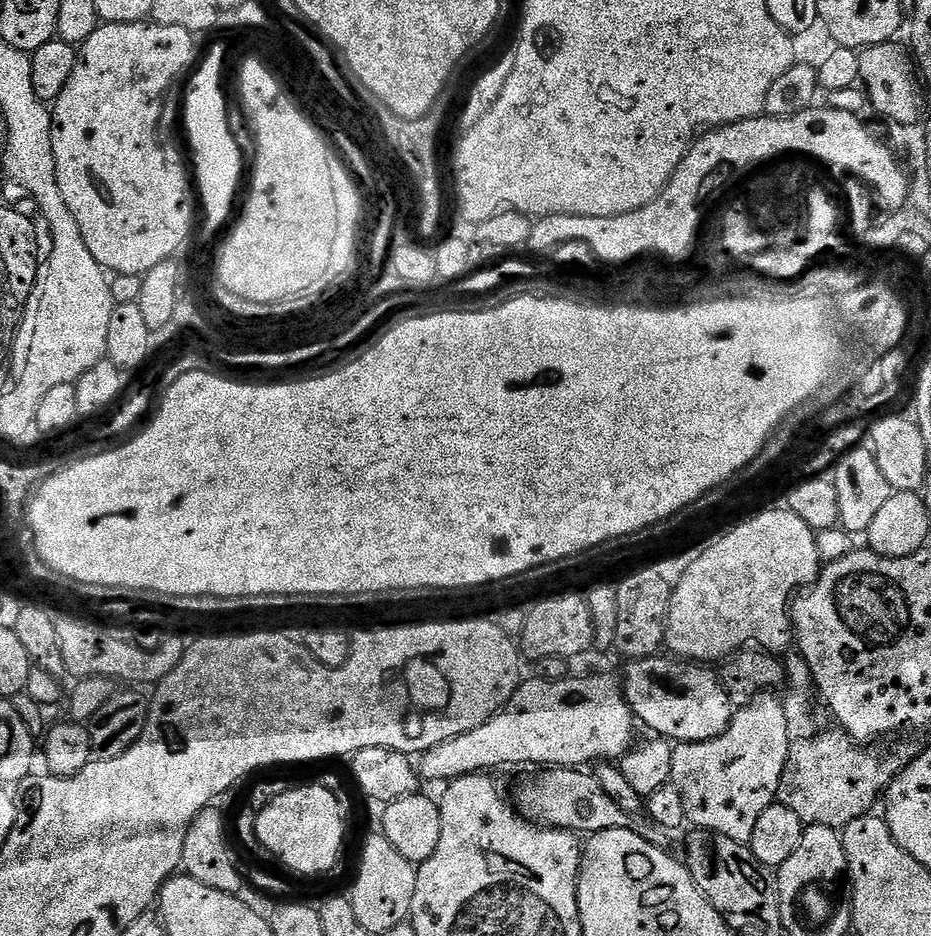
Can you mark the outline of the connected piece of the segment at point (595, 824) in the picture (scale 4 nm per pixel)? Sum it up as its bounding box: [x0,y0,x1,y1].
[514,767,633,834]

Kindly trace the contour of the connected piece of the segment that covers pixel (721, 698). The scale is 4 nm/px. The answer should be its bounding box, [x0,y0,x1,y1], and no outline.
[622,654,732,744]

